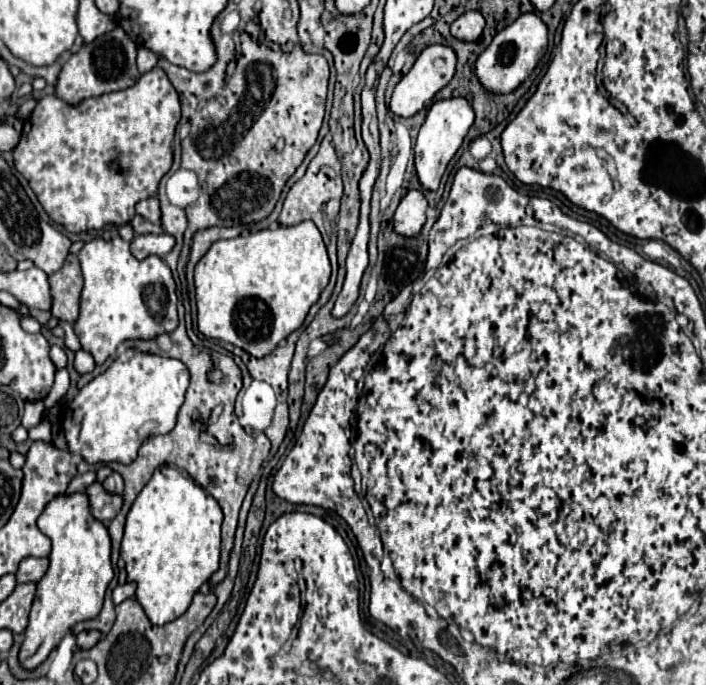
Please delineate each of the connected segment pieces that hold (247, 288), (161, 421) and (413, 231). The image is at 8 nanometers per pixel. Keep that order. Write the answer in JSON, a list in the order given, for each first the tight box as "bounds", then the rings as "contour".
[{"bounds":[196,221,330,357],"contour":[[[302,221],[292,227],[264,229],[240,235],[236,239],[222,239],[212,243],[208,253],[196,265],[196,305],[198,305],[198,329],[204,337],[222,339],[232,343],[252,357],[266,357],[282,339],[296,331],[308,309],[318,301],[320,293],[330,279],[330,261],[320,231],[312,221]]]},{"bounds":[62,349,190,463],"contour":[[[126,349],[102,375],[84,385],[62,411],[62,429],[70,453],[82,455],[88,463],[132,463],[148,437],[174,429],[188,381],[190,371],[180,359]]]},{"bounds":[394,189,428,237],"contour":[[[410,189],[394,213],[394,229],[406,237],[418,235],[422,225],[426,223],[426,209],[428,201],[424,193]]]}]

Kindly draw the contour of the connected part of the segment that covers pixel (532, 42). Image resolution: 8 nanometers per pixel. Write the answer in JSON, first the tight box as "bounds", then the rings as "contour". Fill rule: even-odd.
{"bounds":[476,13,548,93],"contour":[[[522,13],[510,27],[502,29],[488,49],[476,61],[476,75],[480,83],[496,93],[510,93],[514,91],[538,65],[540,57],[544,55],[548,45],[548,27],[540,19],[538,13]]]}

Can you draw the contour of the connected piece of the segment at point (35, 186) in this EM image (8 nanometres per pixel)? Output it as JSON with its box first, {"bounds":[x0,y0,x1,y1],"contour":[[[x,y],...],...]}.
{"bounds":[14,67,180,233],"contour":[[[160,67],[140,75],[128,89],[90,97],[76,105],[56,95],[46,95],[24,123],[22,137],[14,147],[14,167],[26,177],[48,217],[68,231],[82,233],[104,225],[126,225],[136,215],[136,203],[152,197],[160,179],[170,171],[174,159],[172,141],[180,117],[178,93]]]}

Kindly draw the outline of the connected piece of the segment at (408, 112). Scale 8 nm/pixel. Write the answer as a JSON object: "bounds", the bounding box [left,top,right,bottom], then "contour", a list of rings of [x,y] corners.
{"bounds":[390,45,456,117],"contour":[[[428,45],[412,65],[412,69],[400,79],[400,83],[394,87],[392,99],[390,99],[390,111],[400,117],[412,117],[418,113],[444,85],[450,83],[456,71],[456,53],[448,45]]]}

